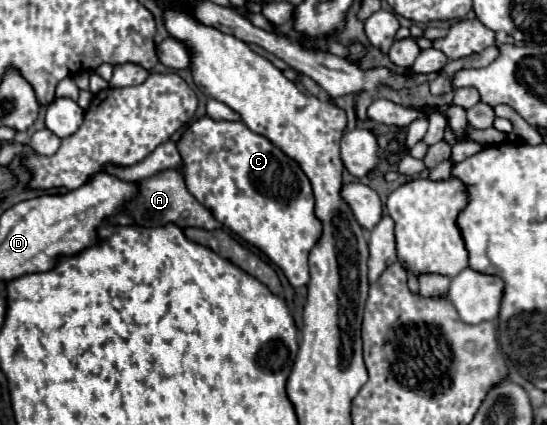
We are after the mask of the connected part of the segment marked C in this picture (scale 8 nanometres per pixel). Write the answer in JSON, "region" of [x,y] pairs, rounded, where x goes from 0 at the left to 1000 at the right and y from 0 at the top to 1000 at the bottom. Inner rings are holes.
{"region":[[[380,268],[355,282],[325,329],[325,358],[333,367],[333,409],[347,456],[380,489],[399,522],[420,536],[453,574],[475,584],[505,626],[516,631],[527,664],[541,673],[563,668],[563,593],[585,560],[585,522],[574,508],[574,456],[567,424],[512,348],[490,325],[464,315],[446,287],[388,282]]]}

